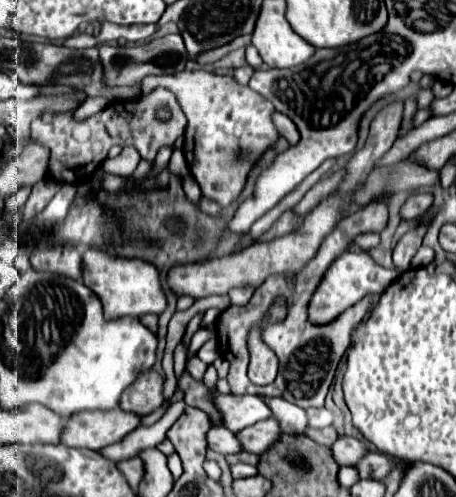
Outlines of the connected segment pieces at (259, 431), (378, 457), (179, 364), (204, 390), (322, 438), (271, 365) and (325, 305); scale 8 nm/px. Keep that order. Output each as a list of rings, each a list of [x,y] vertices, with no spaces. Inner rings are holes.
[[[268,418],[260,424],[252,424],[252,428],[244,428],[244,432],[238,434],[244,450],[254,454],[264,454],[272,444],[276,444],[282,436],[282,428],[276,418]]]
[[[370,452],[370,456],[364,456],[364,460],[360,460],[360,464],[356,464],[360,478],[372,478],[372,480],[384,480],[394,468],[398,468],[400,472],[404,472],[410,466],[408,460],[402,458],[390,458],[382,452]]]
[[[178,344],[176,350],[174,350],[174,372],[176,372],[178,378],[180,378],[180,376],[184,374],[184,370],[186,370],[186,358],[188,358],[188,356],[186,356],[182,344]]]
[[[188,372],[178,380],[178,388],[184,390],[184,402],[188,406],[194,406],[194,408],[200,408],[202,412],[206,412],[210,416],[212,426],[222,426],[220,410],[214,404],[216,394],[218,394],[216,388],[208,388],[204,382],[198,382],[192,376],[188,376]]]
[[[328,426],[328,428],[322,428],[322,430],[308,428],[308,438],[312,438],[314,442],[318,442],[322,446],[332,446],[338,440],[338,432],[336,432],[334,426]]]
[[[252,330],[248,350],[250,350],[248,378],[260,386],[274,382],[278,374],[278,358],[266,358],[266,344],[260,340],[260,334],[256,330]]]
[[[346,252],[346,256],[340,256],[340,260],[336,260],[336,264],[332,264],[332,268],[326,272],[324,280],[320,282],[320,288],[316,288],[308,308],[310,318],[314,320],[314,324],[328,324],[328,320],[334,320],[340,312],[356,304],[366,294],[384,292],[394,278],[394,270],[378,266],[366,252]]]

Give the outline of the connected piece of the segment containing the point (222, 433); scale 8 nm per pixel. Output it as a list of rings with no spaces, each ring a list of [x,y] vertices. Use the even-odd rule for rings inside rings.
[[[210,428],[208,432],[208,448],[220,454],[238,454],[242,452],[242,444],[234,432],[228,428]]]

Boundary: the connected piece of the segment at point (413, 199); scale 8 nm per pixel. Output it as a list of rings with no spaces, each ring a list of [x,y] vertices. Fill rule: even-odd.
[[[416,192],[414,196],[410,196],[410,198],[406,200],[406,204],[402,206],[400,214],[402,214],[404,220],[410,220],[410,218],[414,218],[414,216],[424,214],[424,212],[430,208],[430,204],[432,204],[432,196],[430,196],[430,194]]]

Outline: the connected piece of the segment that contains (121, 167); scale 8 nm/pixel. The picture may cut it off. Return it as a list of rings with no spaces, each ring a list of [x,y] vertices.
[[[126,146],[126,148],[122,148],[122,152],[116,158],[108,158],[102,164],[102,168],[106,172],[110,172],[110,174],[116,174],[116,176],[128,176],[128,174],[132,174],[136,170],[140,160],[142,160],[140,152],[136,152],[134,146],[132,148]]]

